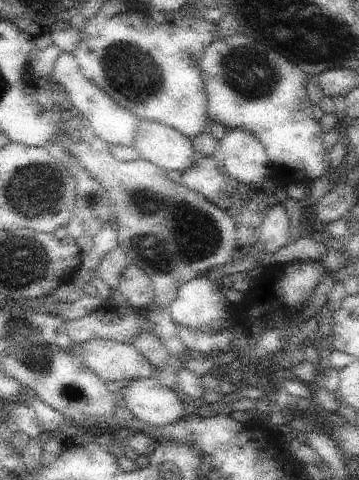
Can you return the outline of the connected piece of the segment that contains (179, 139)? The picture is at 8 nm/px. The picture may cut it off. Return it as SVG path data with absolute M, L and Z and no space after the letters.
M150 119L140 120L133 146L140 157L165 171L184 172L198 156L192 141L185 134L170 125Z

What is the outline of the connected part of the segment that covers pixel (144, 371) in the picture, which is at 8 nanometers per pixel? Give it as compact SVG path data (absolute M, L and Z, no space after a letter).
M92 339L82 345L81 355L83 363L104 382L124 380L124 378L129 382L134 379L147 379L157 374L154 366L140 354L132 343L121 343L110 339Z

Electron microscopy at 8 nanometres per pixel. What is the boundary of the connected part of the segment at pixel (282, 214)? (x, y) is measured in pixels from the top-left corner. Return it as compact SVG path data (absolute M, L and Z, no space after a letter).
M278 204L269 207L261 224L260 243L266 253L276 254L282 246L292 241L290 235L290 218L285 206Z

